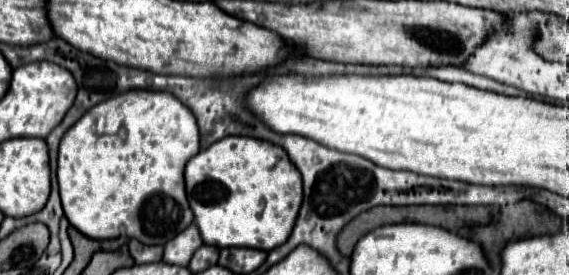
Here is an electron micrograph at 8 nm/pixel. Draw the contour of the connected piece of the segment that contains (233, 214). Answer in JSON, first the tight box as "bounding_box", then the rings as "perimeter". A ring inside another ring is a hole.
{"bounding_box":[186,136,302,250],"perimeter":[[[226,136],[186,164],[186,194],[204,244],[272,250],[286,242],[302,204],[302,178],[288,154],[266,140]]]}

